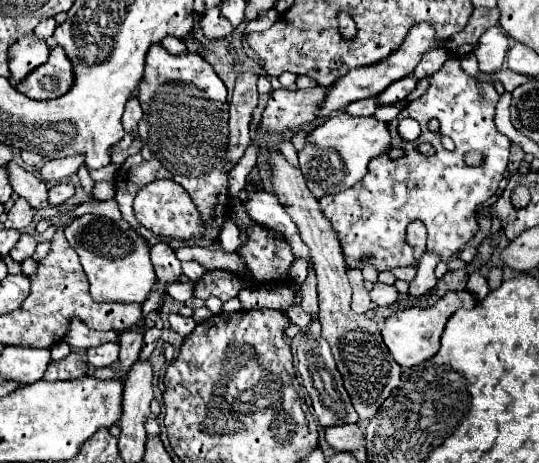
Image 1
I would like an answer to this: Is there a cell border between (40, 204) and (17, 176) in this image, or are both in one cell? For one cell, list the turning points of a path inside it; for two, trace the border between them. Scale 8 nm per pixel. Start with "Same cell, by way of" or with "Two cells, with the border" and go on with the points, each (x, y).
Same cell, by way of (30, 191)

